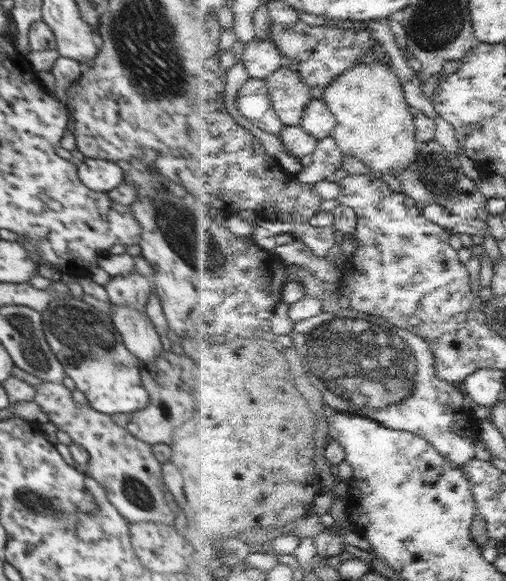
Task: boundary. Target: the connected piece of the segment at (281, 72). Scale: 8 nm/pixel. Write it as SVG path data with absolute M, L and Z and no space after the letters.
M282 66L265 79L274 102L274 111L286 126L303 124L308 106L313 100L312 87L296 66Z

